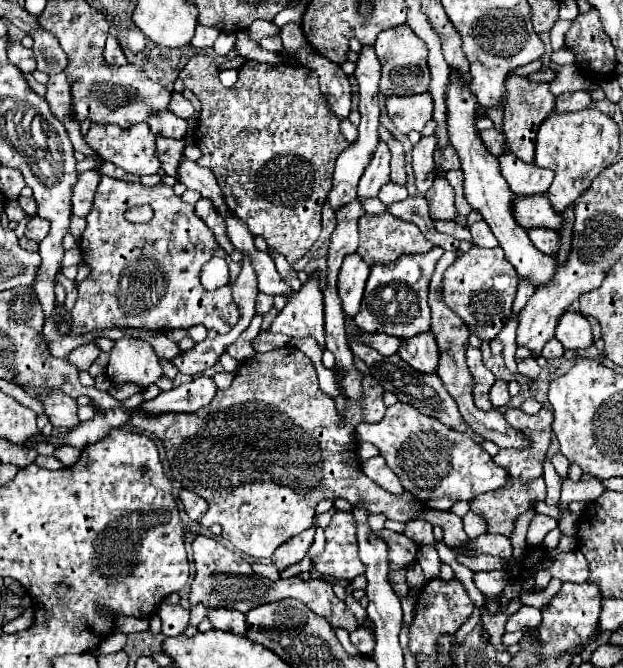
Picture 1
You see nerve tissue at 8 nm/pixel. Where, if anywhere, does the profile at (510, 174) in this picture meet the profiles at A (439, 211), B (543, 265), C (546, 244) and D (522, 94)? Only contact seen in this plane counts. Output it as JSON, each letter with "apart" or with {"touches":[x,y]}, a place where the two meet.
{"A":"apart","B":{"touches":[504,178]},"C":"apart","D":{"touches":[520,158]}}

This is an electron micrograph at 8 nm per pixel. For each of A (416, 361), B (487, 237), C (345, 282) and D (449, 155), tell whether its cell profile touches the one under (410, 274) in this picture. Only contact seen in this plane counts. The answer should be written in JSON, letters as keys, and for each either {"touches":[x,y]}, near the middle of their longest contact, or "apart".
{"A":{"touches":[416,334]},"B":"apart","C":{"touches":[363,292]},"D":"apart"}

